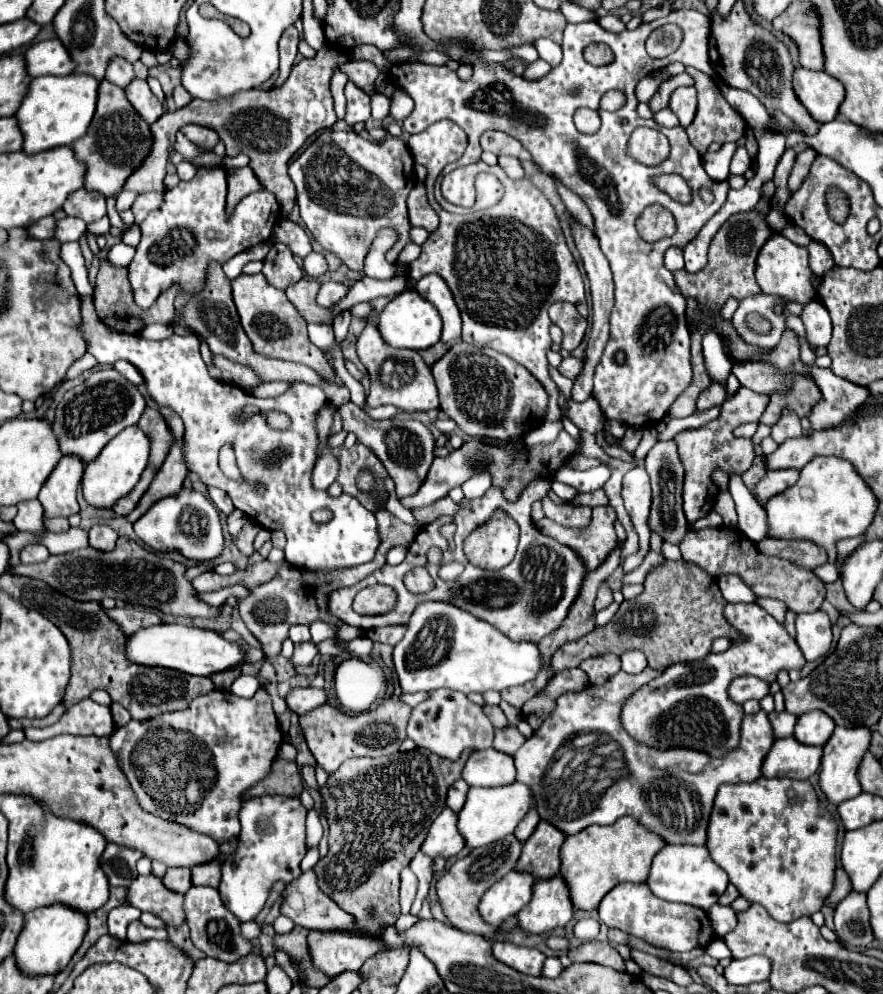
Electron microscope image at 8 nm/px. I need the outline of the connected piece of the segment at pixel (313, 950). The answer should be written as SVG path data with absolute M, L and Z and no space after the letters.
M320 932L308 934L308 946L314 966L334 978L342 972L358 972L370 956L388 950L380 938L364 936L362 932Z

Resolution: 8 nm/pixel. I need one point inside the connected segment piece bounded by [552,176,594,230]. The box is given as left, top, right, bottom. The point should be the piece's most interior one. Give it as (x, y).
(576, 206)

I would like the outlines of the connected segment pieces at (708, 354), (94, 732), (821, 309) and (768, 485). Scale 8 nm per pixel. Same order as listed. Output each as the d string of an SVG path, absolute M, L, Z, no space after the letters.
M713 327L706 328L704 338L702 338L702 348L704 348L704 358L706 358L706 368L710 372L712 382L726 384L726 378L732 370L732 364L728 362L722 346L720 346L720 336Z
M90 698L70 706L64 716L46 728L24 728L25 737L32 741L48 739L48 734L82 734L82 736L108 736L114 730L112 712Z
M810 302L806 304L806 312L802 312L802 322L806 324L808 342L816 346L826 346L830 342L832 334L832 322L826 312L826 306L822 302Z
M796 468L766 472L766 478L756 486L758 498L766 500L770 496L776 496L776 494L784 492L786 488L790 488L790 486L794 486L798 482L798 474L800 474L800 470L796 470Z

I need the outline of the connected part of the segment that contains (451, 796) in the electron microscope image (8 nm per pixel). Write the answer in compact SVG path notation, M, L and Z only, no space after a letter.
M460 778L460 780L456 780L452 786L450 786L450 790L448 790L448 806L454 810L454 812L460 812L462 810L462 806L464 806L464 802L466 802L466 792L468 792L468 784Z

